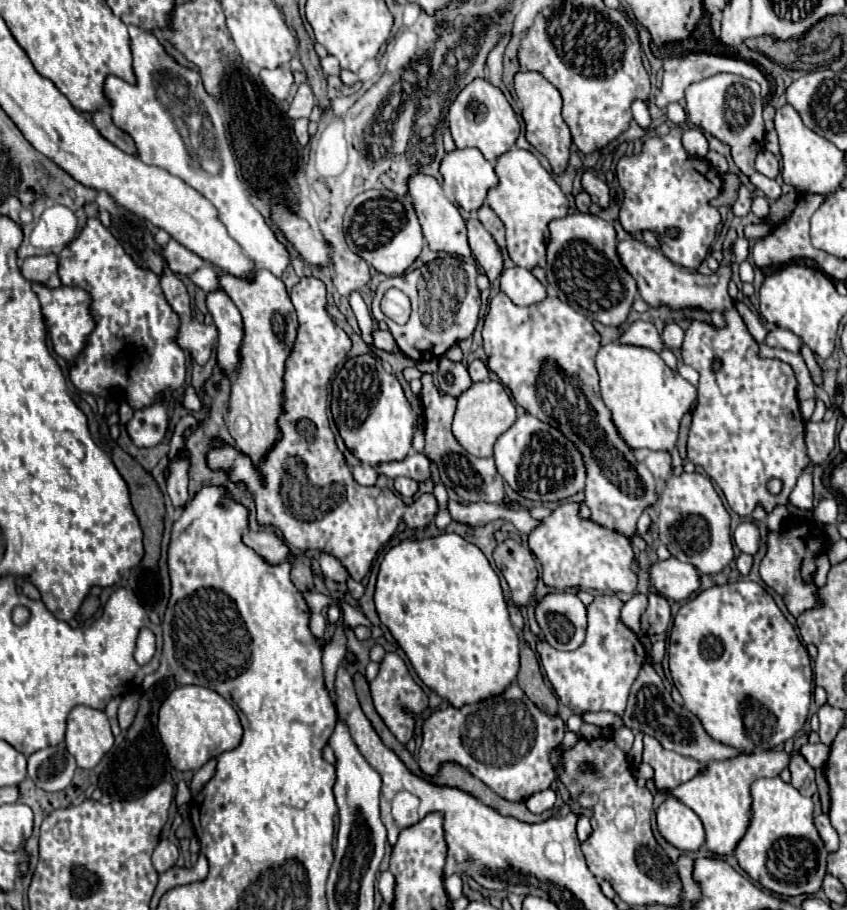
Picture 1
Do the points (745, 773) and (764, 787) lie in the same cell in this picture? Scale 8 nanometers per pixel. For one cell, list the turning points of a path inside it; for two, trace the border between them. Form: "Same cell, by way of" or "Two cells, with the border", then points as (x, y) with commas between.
Two cells, with the border (743, 838), (752, 818), (751, 786), (753, 782), (759, 778), (779, 776)

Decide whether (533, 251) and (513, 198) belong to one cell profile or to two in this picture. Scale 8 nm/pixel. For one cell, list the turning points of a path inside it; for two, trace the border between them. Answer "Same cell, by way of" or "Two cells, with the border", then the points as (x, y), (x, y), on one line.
Same cell, by way of (529, 251), (531, 243)

